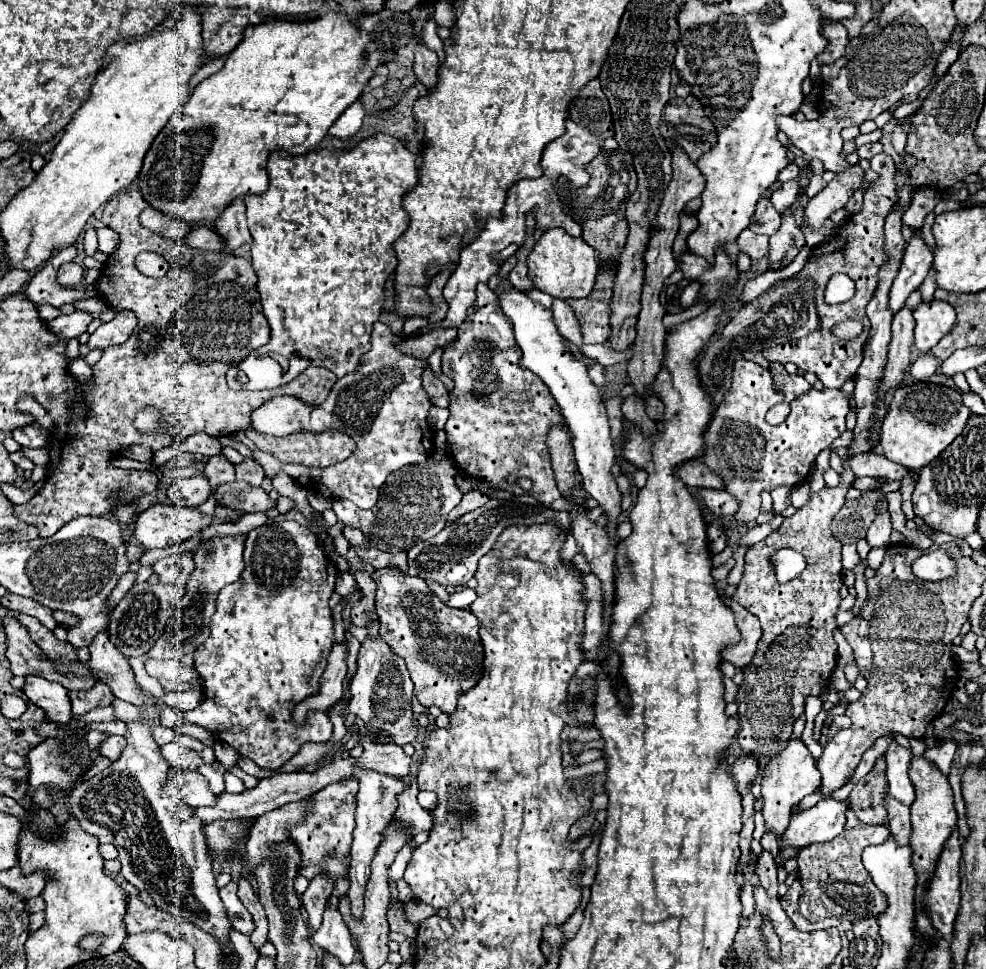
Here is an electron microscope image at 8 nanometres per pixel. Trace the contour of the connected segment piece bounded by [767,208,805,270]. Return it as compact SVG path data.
M791 208L785 212L783 216L783 224L777 230L777 234L773 234L769 238L769 268L777 270L781 266L787 266L789 262L793 262L793 258L797 256L799 248L805 244L805 236L799 230L795 216L791 212Z

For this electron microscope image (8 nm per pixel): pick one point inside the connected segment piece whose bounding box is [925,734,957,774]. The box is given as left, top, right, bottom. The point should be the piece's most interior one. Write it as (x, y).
(942, 755)

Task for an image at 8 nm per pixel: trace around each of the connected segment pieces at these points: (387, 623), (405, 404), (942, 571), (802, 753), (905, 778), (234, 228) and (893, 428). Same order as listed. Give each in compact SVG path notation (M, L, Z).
M383 568L373 572L373 580L377 582L377 598L375 610L381 622L381 636L395 648L395 652L405 658L411 680L415 684L417 700L429 708L439 706L441 712L453 714L457 708L457 698L471 690L483 678L483 644L479 638L479 620L469 610L449 608L439 600L439 596L429 590L427 582L421 578L411 578L401 570Z
M375 322L371 332L371 350L361 356L355 372L335 382L321 406L309 406L297 396L275 396L253 410L251 426L257 432L269 432L283 437L299 430L311 433L343 430L357 442L353 456L329 468L281 464L273 456L267 456L265 452L253 448L253 458L263 466L267 478L273 478L283 470L303 488L311 488L325 498L347 498L359 508L373 508L379 496L379 488L393 470L427 460L427 456L433 452L435 432L427 422L427 412L433 404L421 386L421 372L425 368L425 362L395 350L391 342L397 340L401 338L393 336L383 322Z
M935 550L919 556L913 562L913 574L921 580L943 580L955 574L955 562L945 550Z
M791 738L789 746L779 754L779 760L771 760L763 772L761 782L761 798L763 798L763 818L765 818L765 832L773 832L779 840L783 838L789 820L793 816L793 808L809 794L813 794L819 788L819 770L817 764L807 750L807 746Z
M897 742L889 744L887 748L887 780L889 780L889 794L905 806L911 806L915 800L915 788L909 778L909 760L911 750L899 746Z
M243 198L229 204L229 208L223 212L223 216L215 222L215 232L223 240L225 254L235 254L241 246L251 244L251 232L245 222L245 204Z
M917 382L901 386L889 404L889 412L881 426L883 456L909 470L921 470L933 458L937 458L965 428L969 408L961 400L961 392L949 386Z

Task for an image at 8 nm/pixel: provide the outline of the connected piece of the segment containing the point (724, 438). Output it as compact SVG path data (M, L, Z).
M737 360L733 366L733 386L719 404L707 432L703 446L703 464L709 466L725 484L725 490L739 502L733 524L745 526L759 516L761 492L775 490L779 486L793 488L809 476L815 458L847 430L845 416L849 412L849 400L841 390L809 390L807 394L791 402L791 414L785 424L771 426L765 422L765 414L771 406L783 402L783 394L773 388L769 370L751 360Z

